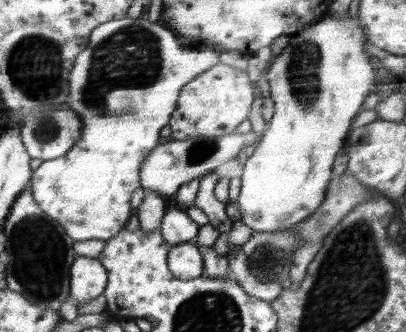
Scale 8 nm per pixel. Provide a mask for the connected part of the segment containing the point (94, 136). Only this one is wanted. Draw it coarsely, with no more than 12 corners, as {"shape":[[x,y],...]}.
{"shape":[[125,16],[92,31],[81,137],[32,173],[76,242],[113,238],[184,86],[220,63]]}

